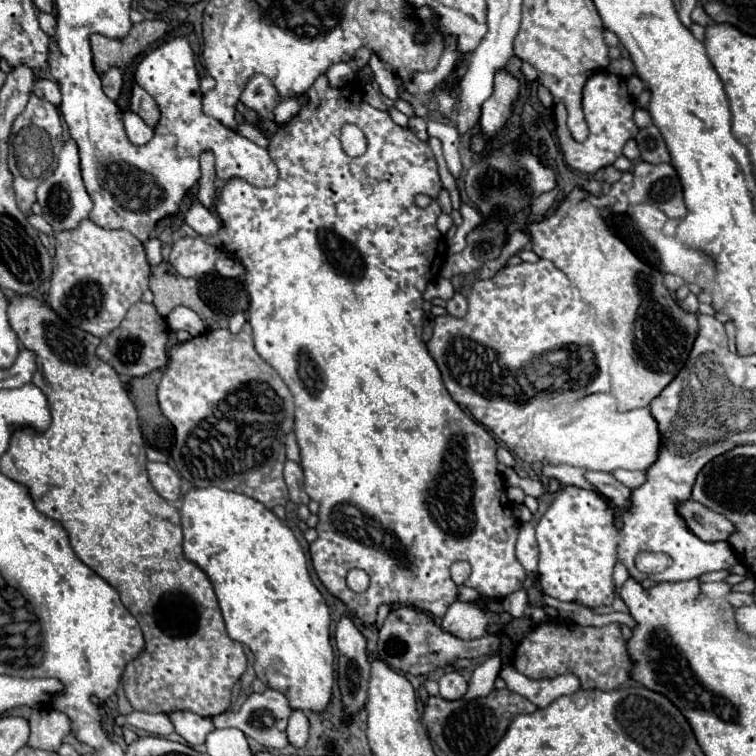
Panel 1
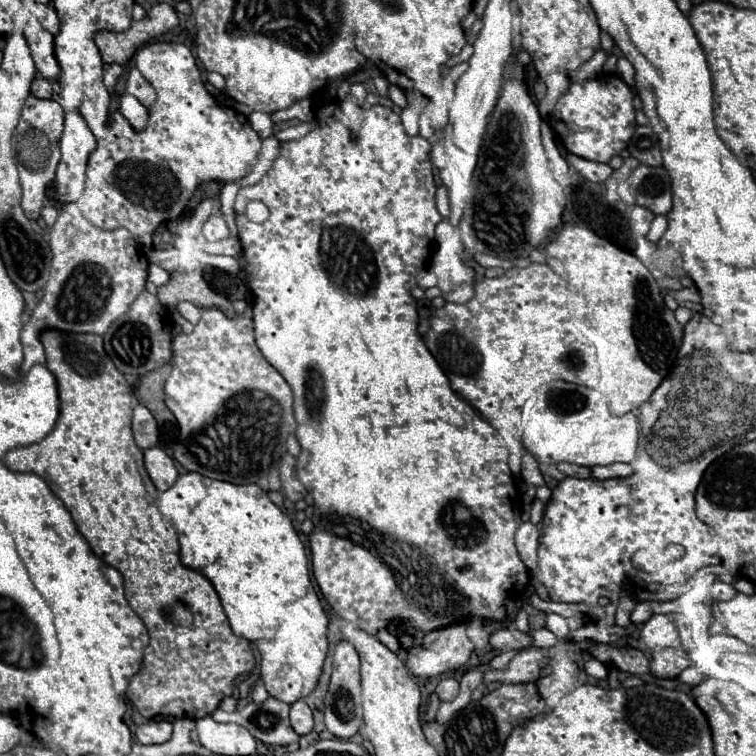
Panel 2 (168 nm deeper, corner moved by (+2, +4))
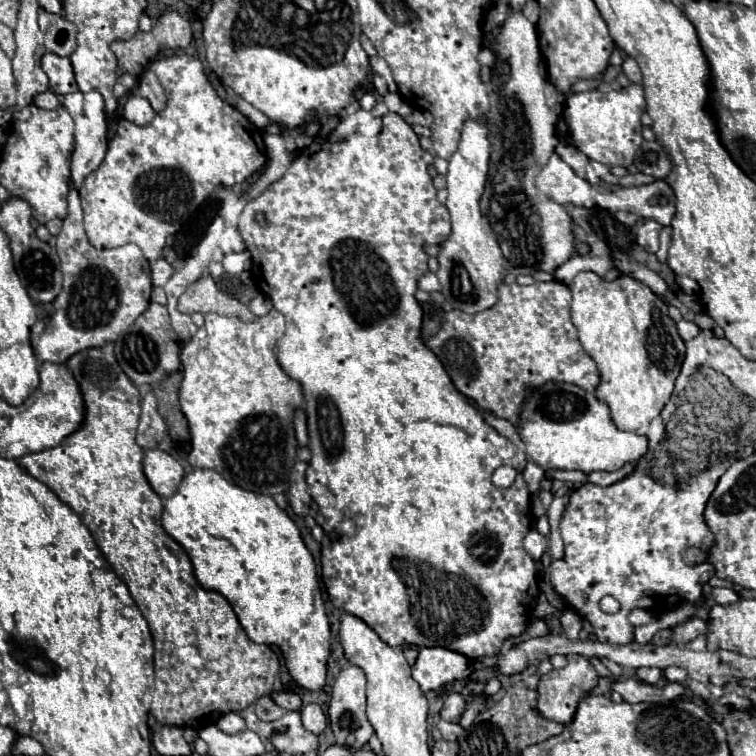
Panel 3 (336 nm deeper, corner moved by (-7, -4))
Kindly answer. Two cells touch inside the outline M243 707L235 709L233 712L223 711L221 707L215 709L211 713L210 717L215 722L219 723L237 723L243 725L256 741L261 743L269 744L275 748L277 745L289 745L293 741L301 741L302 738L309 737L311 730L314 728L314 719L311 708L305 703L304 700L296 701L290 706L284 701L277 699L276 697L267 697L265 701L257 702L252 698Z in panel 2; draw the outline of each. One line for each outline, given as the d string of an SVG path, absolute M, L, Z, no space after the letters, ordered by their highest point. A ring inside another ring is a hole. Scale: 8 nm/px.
M267 697L265 701L257 702L252 698L243 707L233 712L215 709L210 717L219 723L237 723L243 725L256 741L277 745L289 745L293 741L301 741L301 736L293 732L289 719L290 706L276 697Z
M304 700L296 701L290 705L289 719L293 732L301 738L309 737L314 728L314 719L311 708Z

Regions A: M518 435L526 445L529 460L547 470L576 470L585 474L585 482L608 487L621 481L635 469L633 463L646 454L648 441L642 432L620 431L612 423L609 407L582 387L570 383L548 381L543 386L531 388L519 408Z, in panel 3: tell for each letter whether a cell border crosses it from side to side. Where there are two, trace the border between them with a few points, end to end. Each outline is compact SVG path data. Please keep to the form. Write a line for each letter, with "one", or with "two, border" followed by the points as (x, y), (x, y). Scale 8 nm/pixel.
A: two, border (632, 464), (625, 462), (614, 470), (592, 470), (585, 474)

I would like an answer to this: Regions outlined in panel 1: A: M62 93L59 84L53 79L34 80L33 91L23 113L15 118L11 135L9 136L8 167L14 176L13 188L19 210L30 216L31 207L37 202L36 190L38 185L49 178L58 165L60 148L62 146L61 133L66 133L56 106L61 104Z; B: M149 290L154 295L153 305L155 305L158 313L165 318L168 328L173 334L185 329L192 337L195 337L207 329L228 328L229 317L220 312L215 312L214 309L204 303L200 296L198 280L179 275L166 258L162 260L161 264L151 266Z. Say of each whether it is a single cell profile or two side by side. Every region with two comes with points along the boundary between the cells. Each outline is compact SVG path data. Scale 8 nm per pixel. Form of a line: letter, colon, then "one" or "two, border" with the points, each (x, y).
A: two, border (32, 94), (34, 93), (42, 97), (55, 106)
B: two, border (164, 317), (175, 306), (183, 304), (188, 306), (207, 328)

